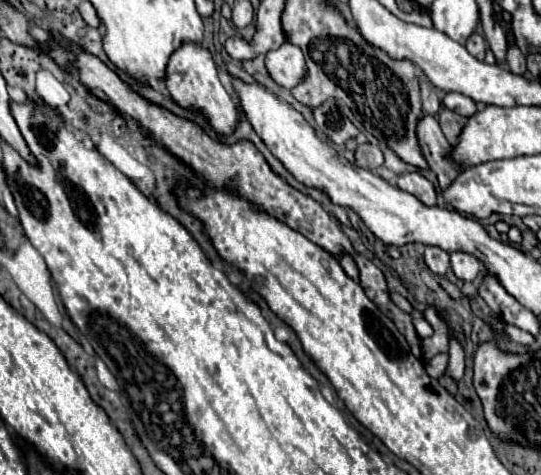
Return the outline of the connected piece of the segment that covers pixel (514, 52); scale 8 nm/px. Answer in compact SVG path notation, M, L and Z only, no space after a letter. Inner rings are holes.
M509 46L507 52L507 66L513 74L525 74L525 54L517 46Z

